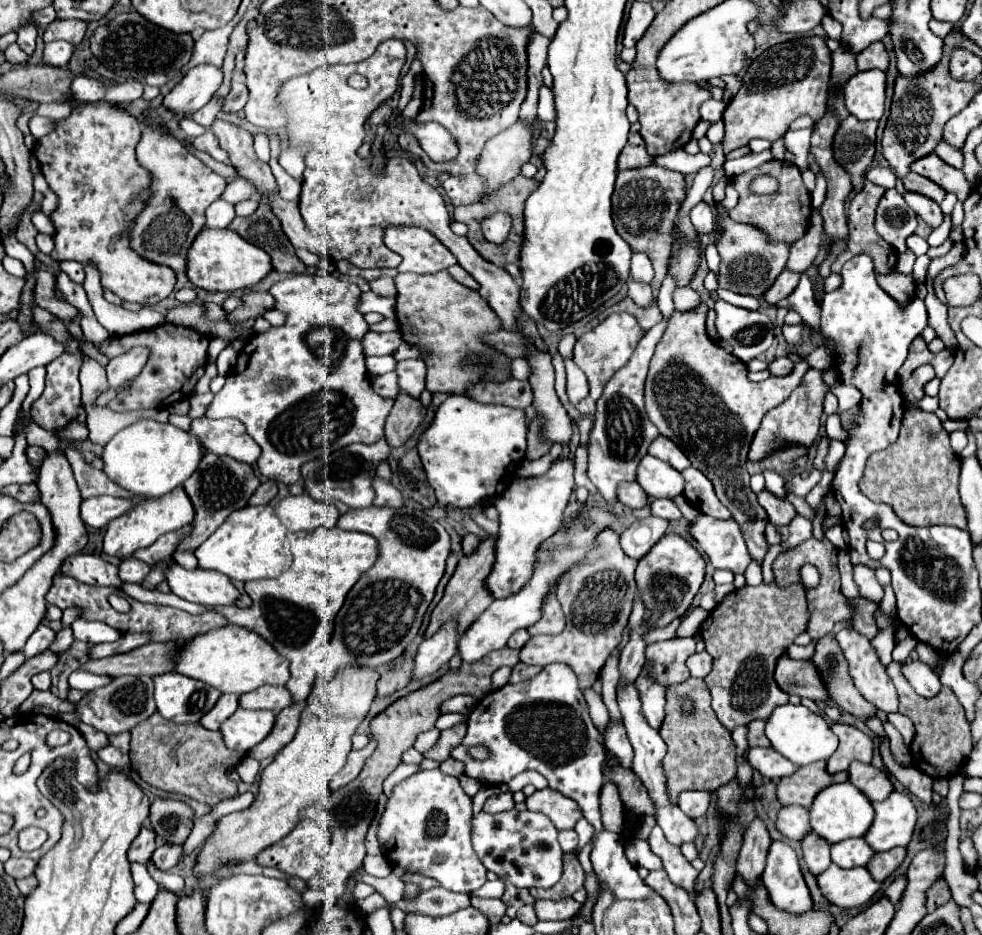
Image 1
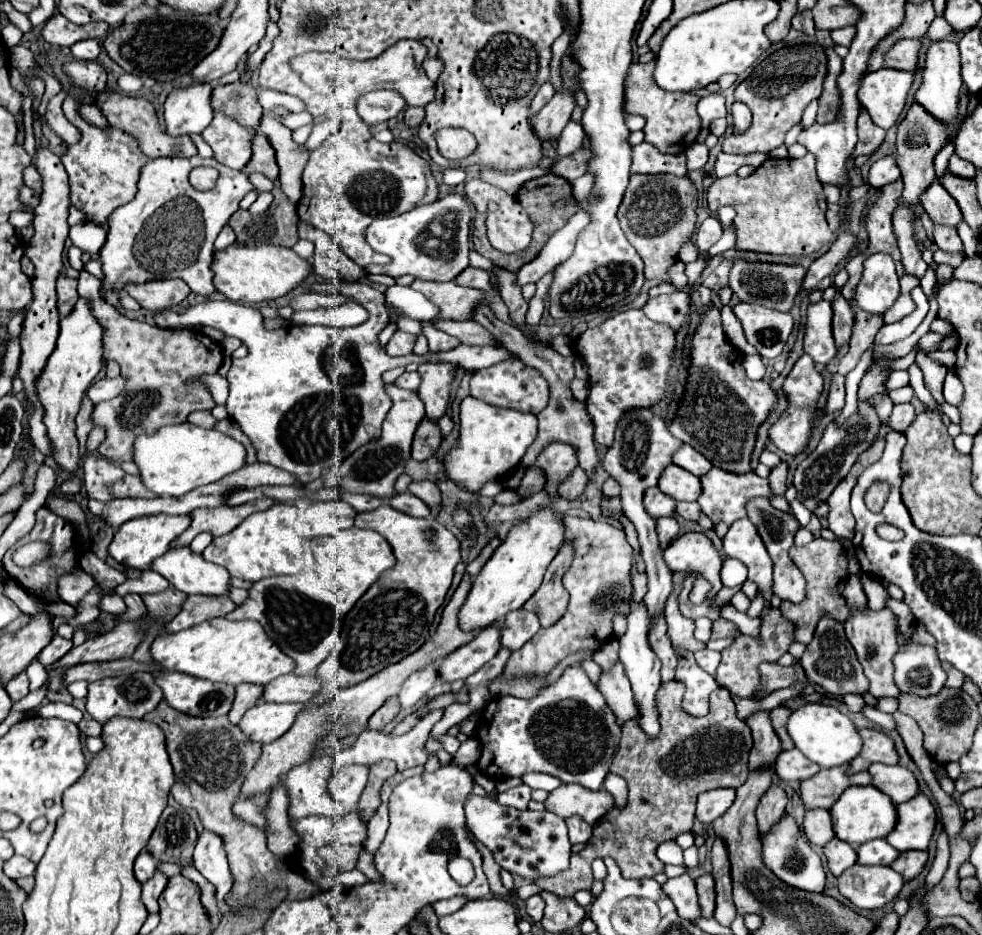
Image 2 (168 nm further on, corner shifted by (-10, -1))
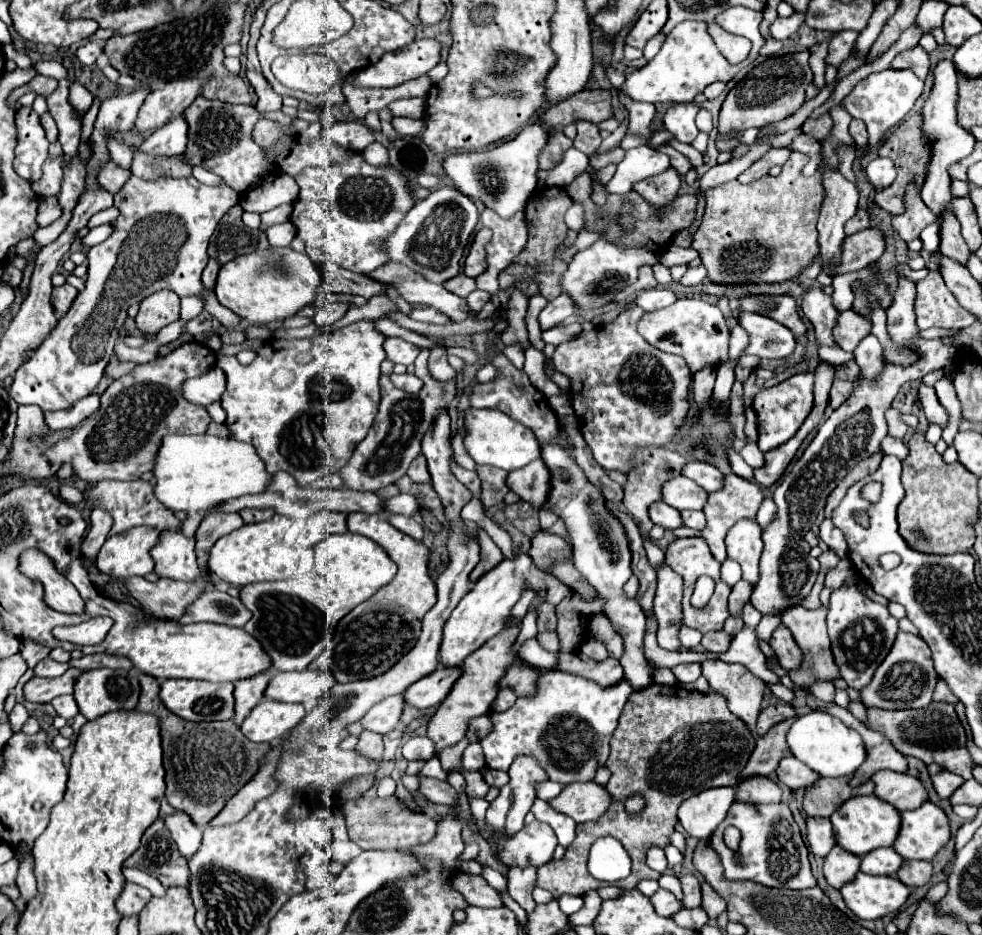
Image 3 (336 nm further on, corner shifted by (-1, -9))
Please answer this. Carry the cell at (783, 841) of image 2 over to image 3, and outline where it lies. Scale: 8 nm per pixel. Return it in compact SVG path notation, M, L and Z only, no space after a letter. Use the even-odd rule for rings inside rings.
M736 800L730 806L724 822L710 836L710 846L720 856L720 862L724 868L724 878L728 878L728 880L750 880L750 882L758 882L758 884L770 886L770 888L792 888L792 890L816 886L816 878L810 872L808 848L804 844L802 832L798 828L798 824L794 822L794 816L792 816L788 804L784 804L784 802L766 804L766 806L750 806L748 802ZM726 826L736 826L742 832L742 842L740 842L737 852L724 844L722 834L724 834Z

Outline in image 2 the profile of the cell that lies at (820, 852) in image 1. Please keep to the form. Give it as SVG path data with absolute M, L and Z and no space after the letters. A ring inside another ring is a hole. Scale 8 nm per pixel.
M833 838L827 846L823 846L823 854L827 858L827 866L833 876L841 876L849 866L857 862L855 848L839 838Z

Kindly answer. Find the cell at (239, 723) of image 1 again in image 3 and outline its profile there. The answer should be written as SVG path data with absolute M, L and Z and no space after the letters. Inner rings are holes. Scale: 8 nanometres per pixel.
M264 698L246 716L240 728L244 736L252 742L276 742L284 738L304 718L304 714L304 706Z

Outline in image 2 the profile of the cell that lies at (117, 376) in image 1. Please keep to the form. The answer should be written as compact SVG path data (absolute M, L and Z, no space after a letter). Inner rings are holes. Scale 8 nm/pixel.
M123 376L103 378L103 380L95 380L95 382L89 386L87 396L89 396L93 402L103 402L103 400L115 398L115 394L119 394L119 390L123 390Z

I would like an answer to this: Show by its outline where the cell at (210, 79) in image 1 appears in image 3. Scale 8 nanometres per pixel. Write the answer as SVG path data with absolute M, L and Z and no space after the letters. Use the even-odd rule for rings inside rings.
M176 118L156 132L152 132L138 150L150 156L180 156L186 150L188 142L188 124L184 118Z

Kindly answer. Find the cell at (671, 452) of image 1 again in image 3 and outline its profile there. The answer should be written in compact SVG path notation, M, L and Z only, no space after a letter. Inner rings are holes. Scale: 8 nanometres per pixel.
M688 460L688 464L682 470L684 476L692 478L696 484L700 484L706 492L718 492L724 486L724 474L706 462L698 462L698 460Z

